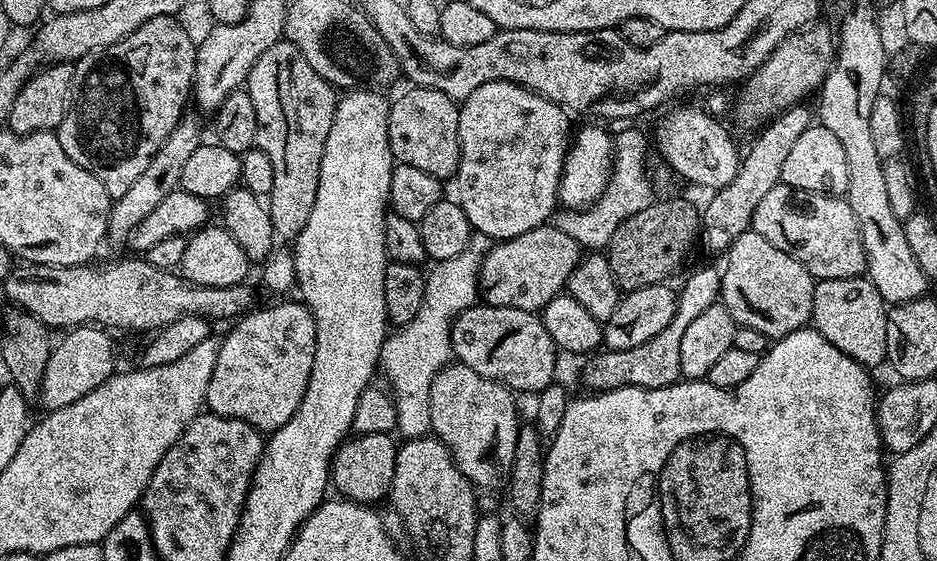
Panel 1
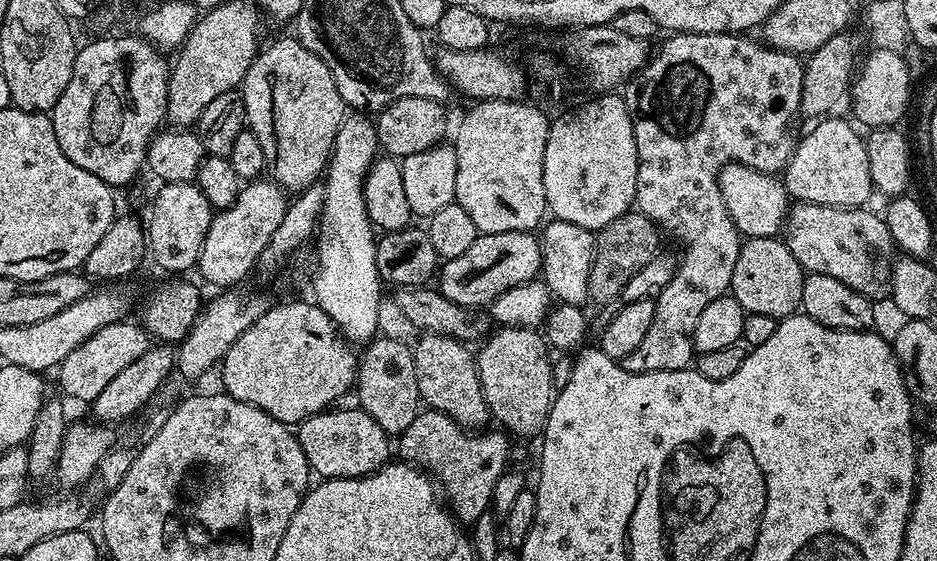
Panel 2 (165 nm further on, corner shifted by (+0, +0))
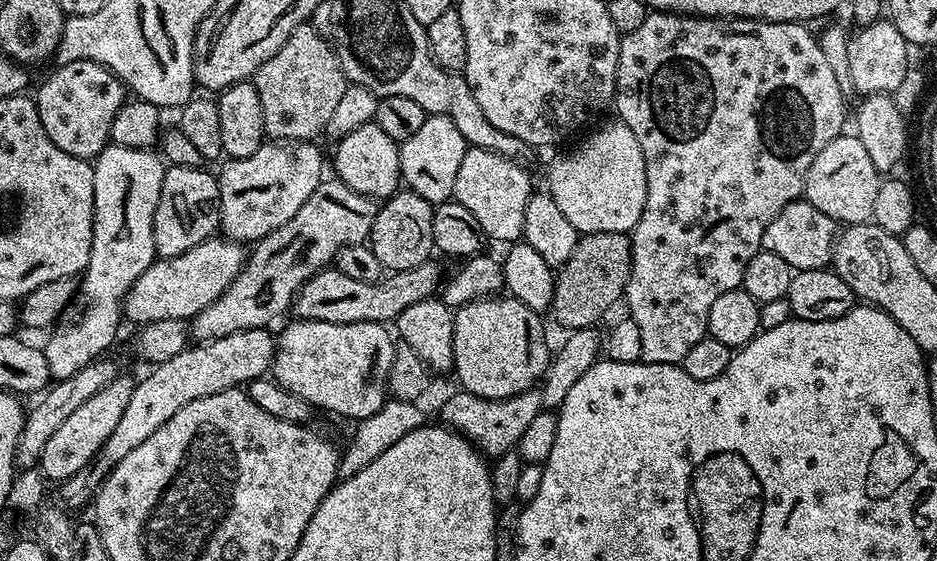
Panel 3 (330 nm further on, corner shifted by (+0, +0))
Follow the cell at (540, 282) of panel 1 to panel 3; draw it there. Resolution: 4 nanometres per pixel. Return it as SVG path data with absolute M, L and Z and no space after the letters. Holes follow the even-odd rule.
M436 258L422 262L422 266L385 275L378 282L358 282L355 278L342 274L335 266L329 266L323 272L311 276L302 286L302 290L292 302L291 311L296 312L295 315L302 320L335 324L374 322L387 325L389 322L395 322L402 310L406 310L406 306L433 299L441 284L440 264Z

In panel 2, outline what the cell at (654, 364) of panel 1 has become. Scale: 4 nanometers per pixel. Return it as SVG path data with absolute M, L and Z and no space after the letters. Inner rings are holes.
M678 32L669 35L667 37L669 40L653 56L651 53L650 59L644 67L627 84L623 85L622 95L632 119L634 142L637 143L638 172L635 207L646 218L656 221L657 225L673 224L676 227L677 238L688 247L684 252L684 257L683 254L679 257L673 280L662 290L660 296L655 298L654 322L650 322L650 331L646 333L646 338L642 338L638 350L634 350L634 354L626 354L626 358L622 362L627 372L650 374L651 372L677 372L688 368L694 360L692 335L694 334L694 326L698 323L698 317L701 316L702 310L706 310L706 306L710 306L710 302L714 302L714 298L722 298L731 289L734 278L734 262L738 262L742 237L726 210L726 202L722 202L718 179L720 169L729 162L735 162L750 166L759 172L776 174L792 157L794 144L793 141L788 141L788 127L791 126L792 119L795 116L797 118L801 111L805 61L795 52L783 52L777 48L769 48L759 39L756 39L757 41L751 40L750 37L751 35L748 34L733 34L731 32Z

